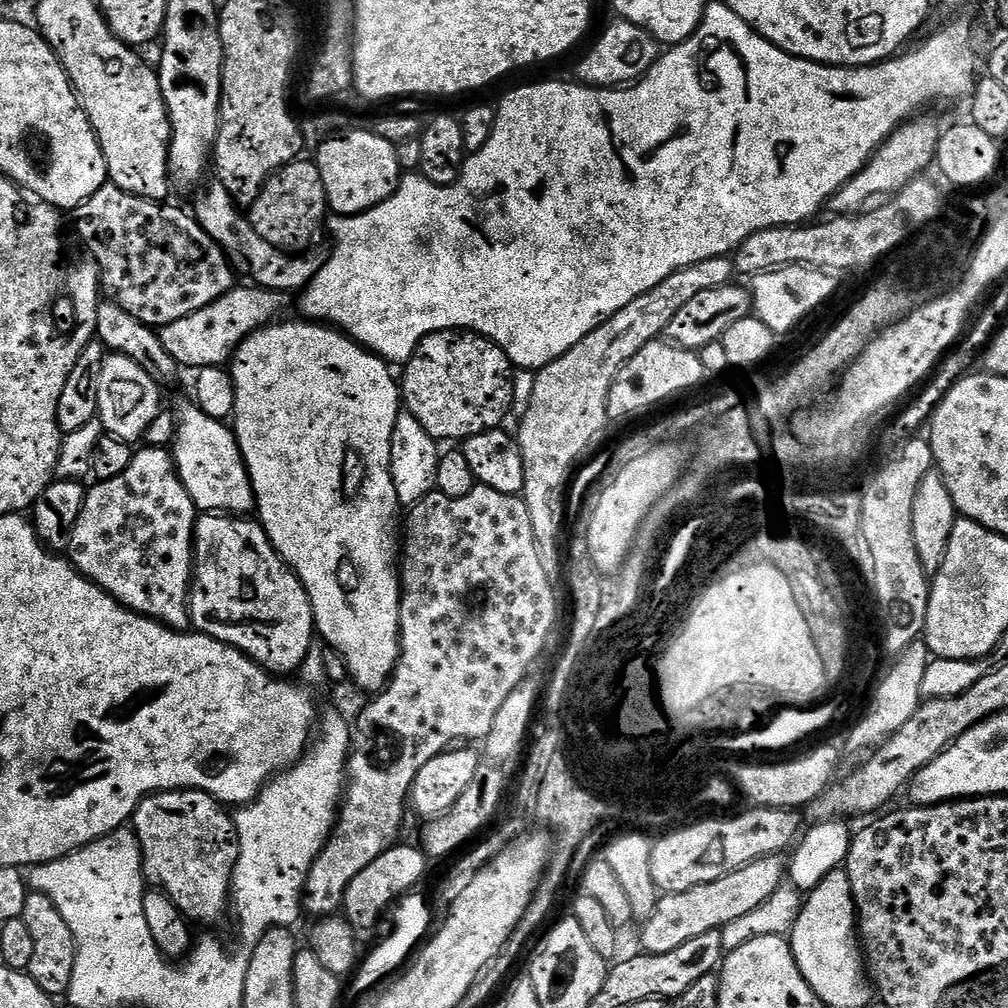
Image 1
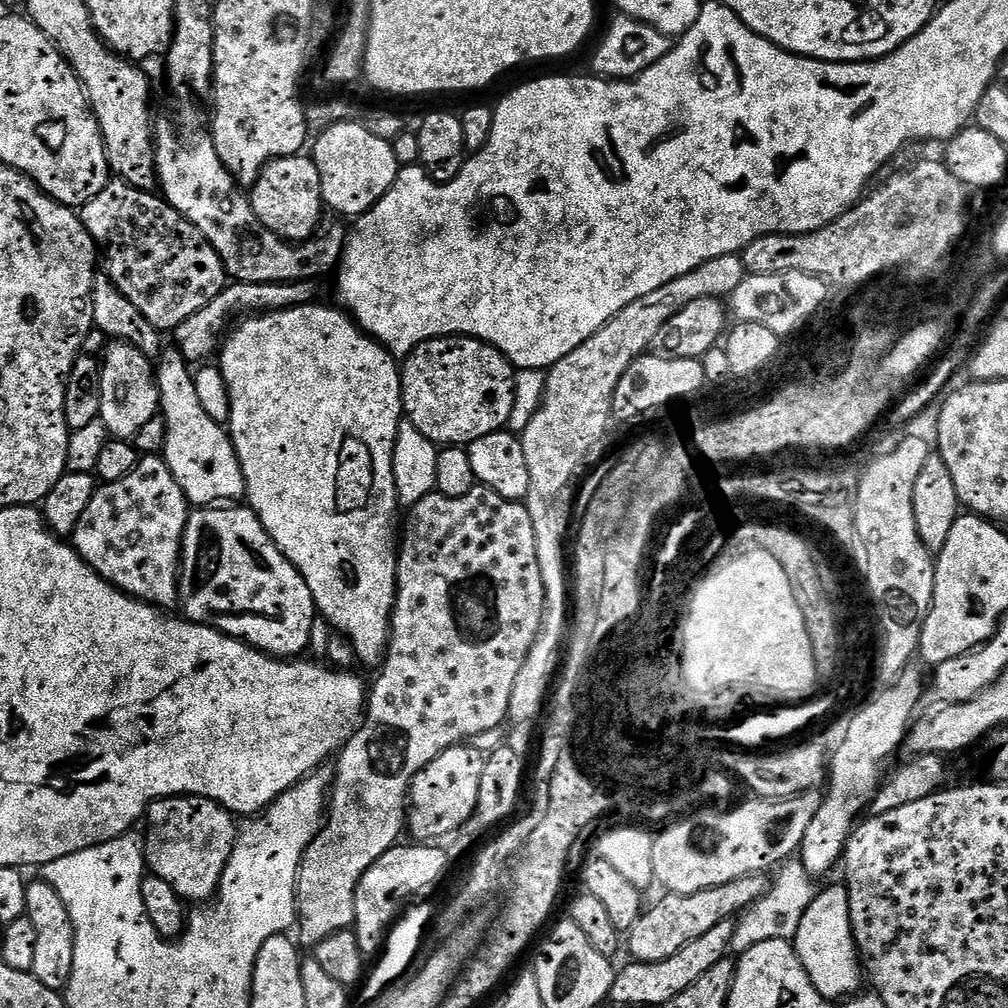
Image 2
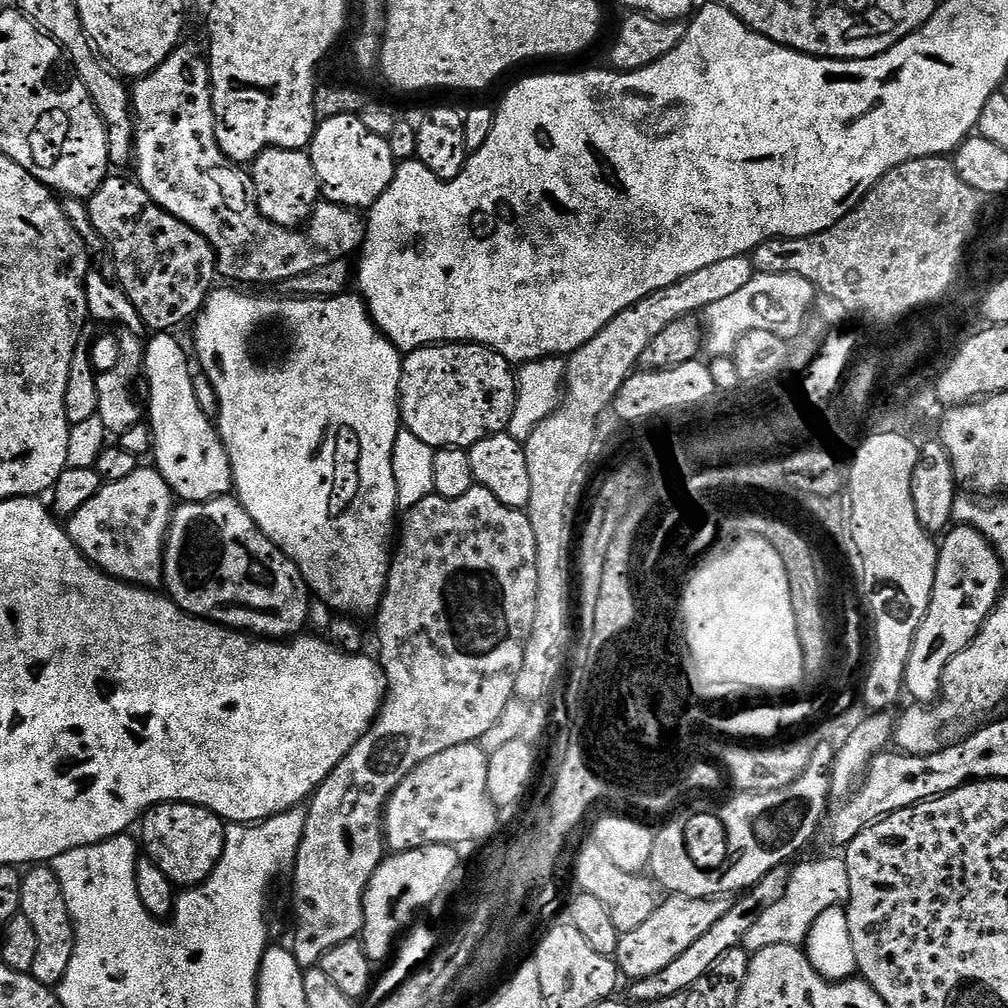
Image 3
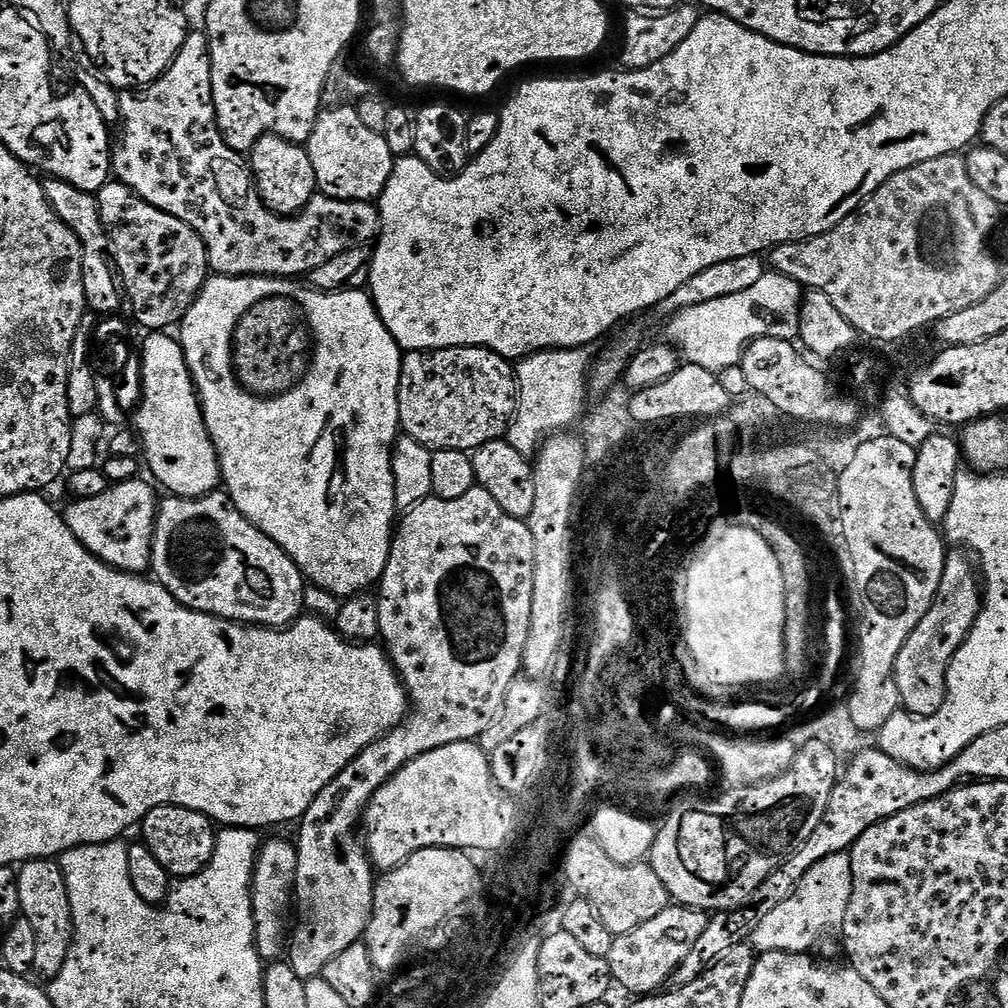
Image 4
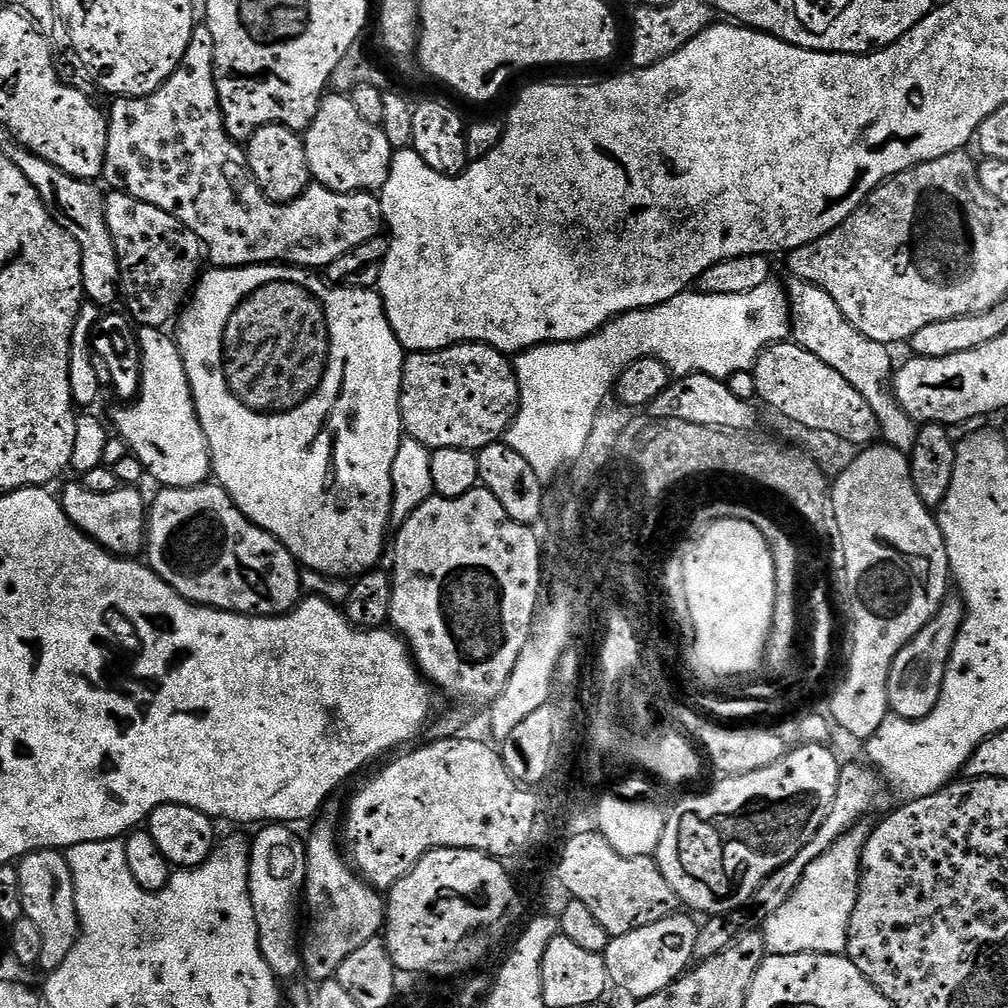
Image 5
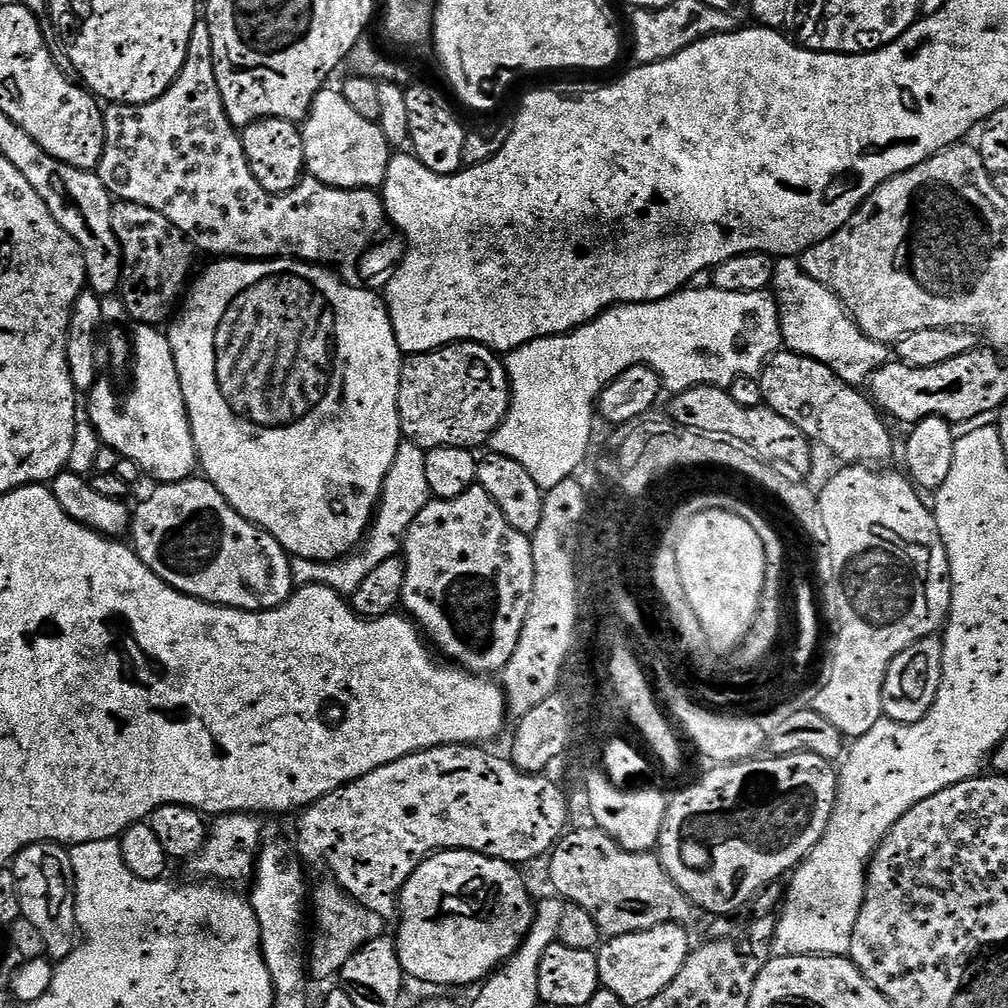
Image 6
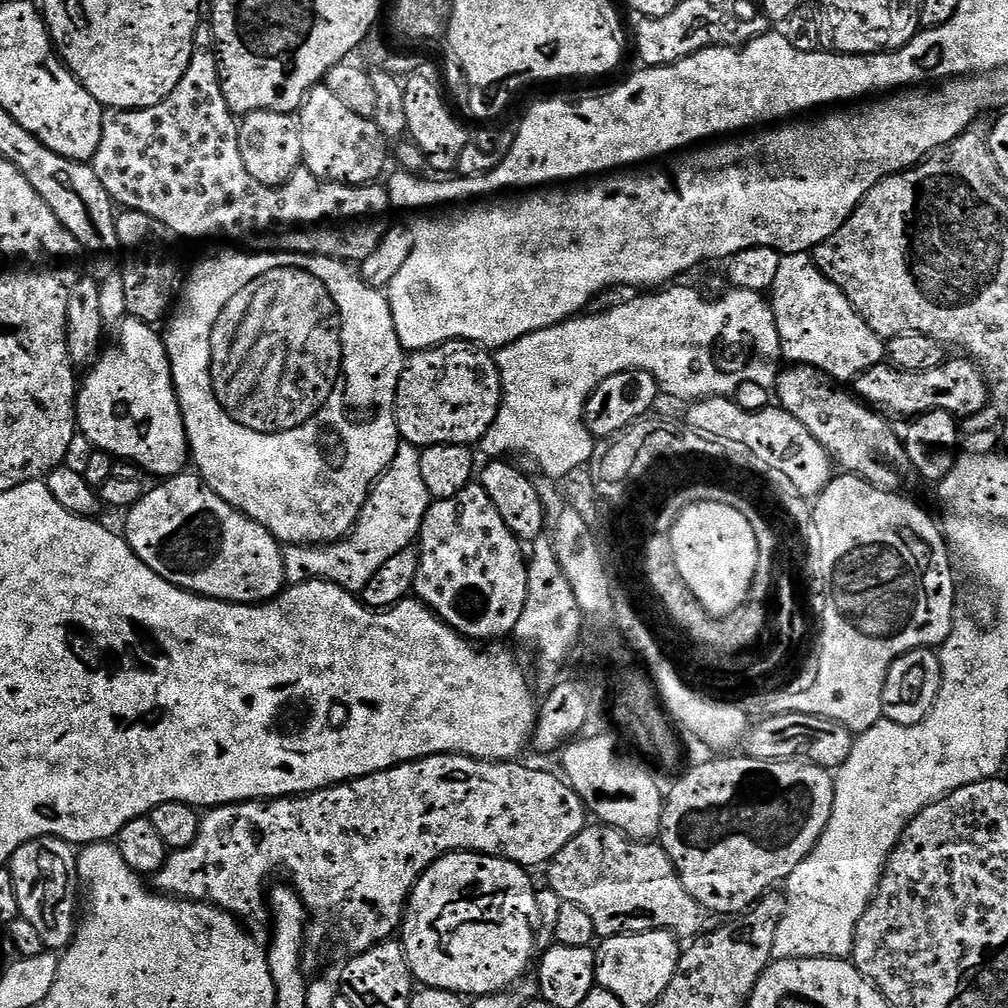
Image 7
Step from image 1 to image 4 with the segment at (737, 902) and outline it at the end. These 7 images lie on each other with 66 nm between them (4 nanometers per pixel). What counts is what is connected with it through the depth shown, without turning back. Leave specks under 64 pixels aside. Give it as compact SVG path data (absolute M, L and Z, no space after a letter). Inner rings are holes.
M669 906L658 914L658 918L642 922L638 930L615 937L607 959L613 981L628 992L636 992L632 994L652 994L663 989L671 981L682 958L694 950L694 942L702 938L702 930L706 930L709 919L709 913L701 912L699 908Z

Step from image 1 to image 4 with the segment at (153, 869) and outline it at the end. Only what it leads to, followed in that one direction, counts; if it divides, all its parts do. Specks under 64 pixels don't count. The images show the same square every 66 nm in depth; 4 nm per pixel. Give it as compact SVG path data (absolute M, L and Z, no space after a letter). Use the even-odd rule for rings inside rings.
M163 804L150 810L144 816L143 828L143 843L147 844L154 854L154 858L158 858L158 862L162 862L162 866L173 878L197 876L214 854L217 825L198 810L179 808L177 804Z

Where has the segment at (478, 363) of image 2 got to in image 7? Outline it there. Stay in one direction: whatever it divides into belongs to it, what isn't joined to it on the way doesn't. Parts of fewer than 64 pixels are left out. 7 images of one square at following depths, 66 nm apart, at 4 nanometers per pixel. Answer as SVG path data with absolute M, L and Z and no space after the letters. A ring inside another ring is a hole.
M450 340L448 343L441 344L435 348L424 348L420 352L411 353L404 361L404 369L398 378L398 390L396 391L396 425L400 431L401 441L406 444L414 444L421 450L430 446L438 446L439 444L479 445L483 436L490 430L491 424L495 422L496 415L499 412L502 394L503 384L500 381L499 366L496 365L495 355L479 343L466 340Z

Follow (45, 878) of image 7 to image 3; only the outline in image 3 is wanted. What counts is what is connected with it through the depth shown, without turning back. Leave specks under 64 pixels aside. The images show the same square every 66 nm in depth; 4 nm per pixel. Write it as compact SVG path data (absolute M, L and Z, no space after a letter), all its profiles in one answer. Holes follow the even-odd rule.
M32 866L23 873L22 906L20 911L34 926L34 934L38 937L38 954L34 958L34 966L30 975L46 987L55 989L62 982L66 970L70 967L70 958L74 954L76 931L70 918L70 910L66 906L66 894L62 894L62 882L48 866Z

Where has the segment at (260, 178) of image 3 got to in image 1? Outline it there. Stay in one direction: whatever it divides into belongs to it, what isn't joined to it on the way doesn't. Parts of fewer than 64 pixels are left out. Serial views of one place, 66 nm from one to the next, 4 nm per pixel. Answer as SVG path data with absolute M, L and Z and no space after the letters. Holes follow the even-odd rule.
M297 158L284 168L279 168L266 183L258 198L250 206L252 225L270 246L289 254L304 254L321 243L324 219L330 216L322 174L311 160Z

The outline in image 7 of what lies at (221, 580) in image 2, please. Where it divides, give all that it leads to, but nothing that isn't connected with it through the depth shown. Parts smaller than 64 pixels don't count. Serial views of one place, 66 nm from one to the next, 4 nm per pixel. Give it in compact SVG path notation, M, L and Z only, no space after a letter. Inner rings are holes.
M192 470L169 476L157 488L149 487L144 497L127 509L122 535L128 545L162 578L171 584L206 596L210 600L227 600L230 604L271 602L284 591L284 548L258 522L226 503L204 479Z

